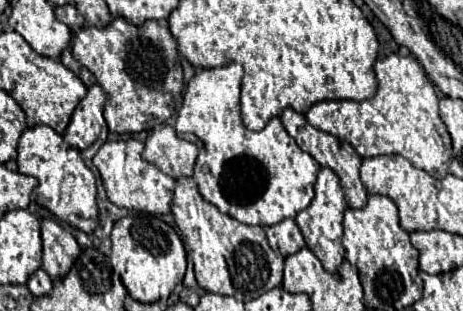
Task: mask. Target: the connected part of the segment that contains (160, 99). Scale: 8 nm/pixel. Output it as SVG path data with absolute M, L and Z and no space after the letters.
M115 17L109 25L97 29L97 27L83 27L71 43L73 57L85 65L101 85L103 93L107 95L105 103L105 121L111 133L137 133L137 131L149 131L157 125L165 123L175 109L181 103L183 97L183 69L179 63L177 53L177 41L171 35L171 31L159 23L159 21L145 21L143 25L133 25L125 21L123 17Z

